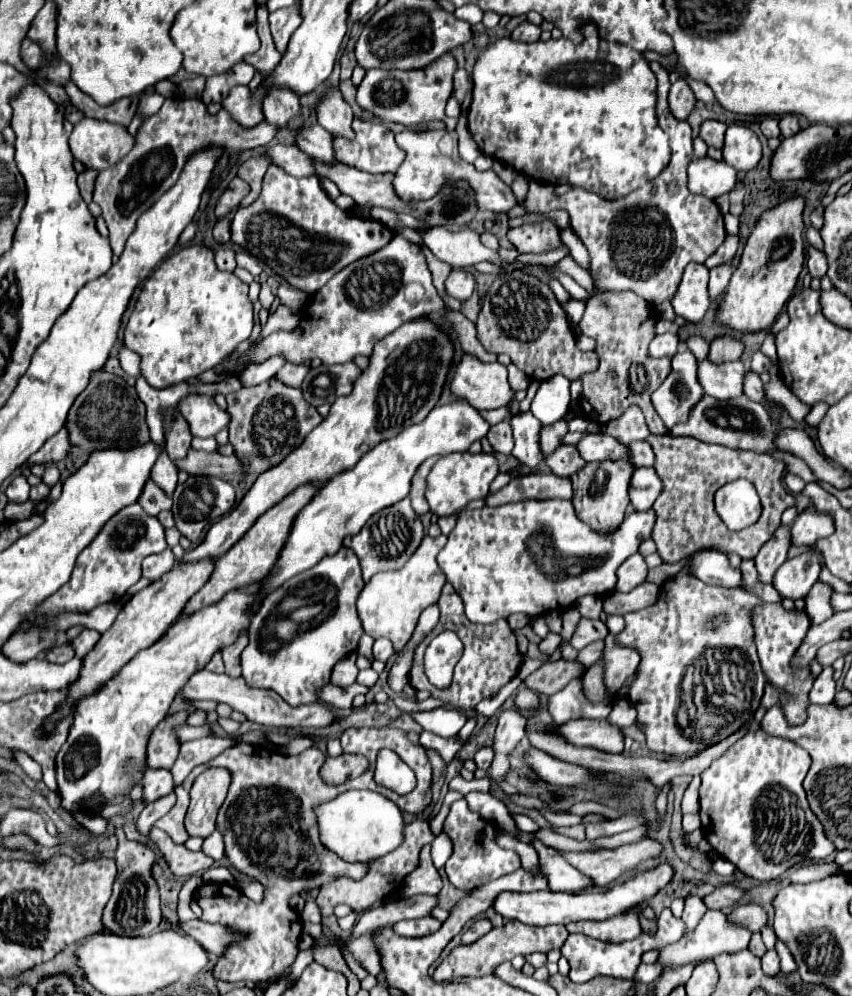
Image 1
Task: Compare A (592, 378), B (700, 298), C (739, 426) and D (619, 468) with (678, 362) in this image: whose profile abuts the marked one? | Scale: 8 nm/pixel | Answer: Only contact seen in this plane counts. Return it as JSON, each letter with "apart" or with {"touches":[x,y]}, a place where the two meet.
{"A":{"touches":[652,402]},"B":"apart","C":{"touches":[688,414]},"D":"apart"}

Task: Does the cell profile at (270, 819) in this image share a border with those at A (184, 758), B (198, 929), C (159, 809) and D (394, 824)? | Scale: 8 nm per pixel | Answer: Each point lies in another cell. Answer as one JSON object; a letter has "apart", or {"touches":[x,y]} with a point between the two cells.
{"A":{"touches":[206,762]},"B":{"touches":[231,926]},"C":{"touches":[165,813]},"D":{"touches":[335,797]}}

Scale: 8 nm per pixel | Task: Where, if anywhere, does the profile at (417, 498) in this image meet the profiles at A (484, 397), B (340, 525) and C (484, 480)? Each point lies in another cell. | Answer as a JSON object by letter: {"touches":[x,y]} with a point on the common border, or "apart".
{"A":"apart","B":{"touches":[416,471]},"C":{"touches":[425,485]}}

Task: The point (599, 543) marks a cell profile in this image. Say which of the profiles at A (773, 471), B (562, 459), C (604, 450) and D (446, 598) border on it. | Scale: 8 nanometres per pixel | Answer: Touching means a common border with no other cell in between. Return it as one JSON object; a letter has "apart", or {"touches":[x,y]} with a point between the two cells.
{"A":{"touches":[653,522]},"B":"apart","C":"apart","D":{"touches":[464,610]}}

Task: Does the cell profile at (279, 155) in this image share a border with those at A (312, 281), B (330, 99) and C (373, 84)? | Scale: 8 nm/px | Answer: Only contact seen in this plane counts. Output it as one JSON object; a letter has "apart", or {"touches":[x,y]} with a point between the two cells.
{"A":{"touches":[289,173]},"B":"apart","C":"apart"}

